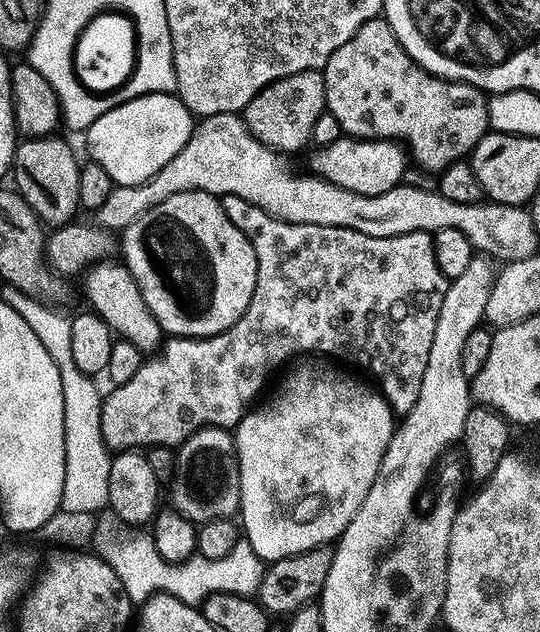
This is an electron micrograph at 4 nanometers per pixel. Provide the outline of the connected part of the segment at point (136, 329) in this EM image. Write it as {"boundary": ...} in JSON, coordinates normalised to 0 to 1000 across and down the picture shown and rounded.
{"boundary":[[[187,413],[154,430],[156,467],[172,494],[196,508],[200,519],[220,535],[241,540],[261,559],[281,559],[298,547],[300,525],[285,495],[270,483],[248,438],[228,415]]]}

